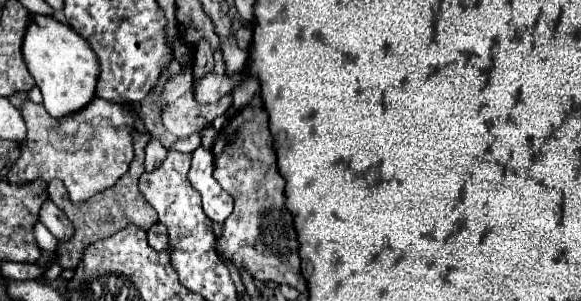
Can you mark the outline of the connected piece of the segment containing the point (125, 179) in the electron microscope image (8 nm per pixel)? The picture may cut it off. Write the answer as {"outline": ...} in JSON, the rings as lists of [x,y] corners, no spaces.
{"outline":[[[133,131],[133,149],[135,149],[135,157],[127,169],[125,175],[121,175],[121,179],[111,185],[109,189],[103,189],[101,193],[97,193],[95,197],[87,199],[87,201],[81,201],[81,203],[71,203],[71,199],[65,195],[65,215],[69,217],[69,221],[73,223],[75,227],[75,233],[71,239],[65,239],[65,241],[59,241],[59,247],[57,251],[51,253],[51,263],[59,263],[63,269],[75,269],[79,259],[81,259],[81,251],[83,247],[87,247],[87,243],[95,243],[99,239],[105,239],[105,237],[111,237],[113,233],[125,229],[129,223],[135,223],[137,227],[149,231],[151,225],[157,223],[157,213],[155,209],[145,203],[143,195],[139,193],[137,189],[137,181],[139,181],[139,175],[145,171],[143,169],[143,159],[145,159],[145,145],[147,145],[149,137],[147,135],[141,135],[139,131]]]}

